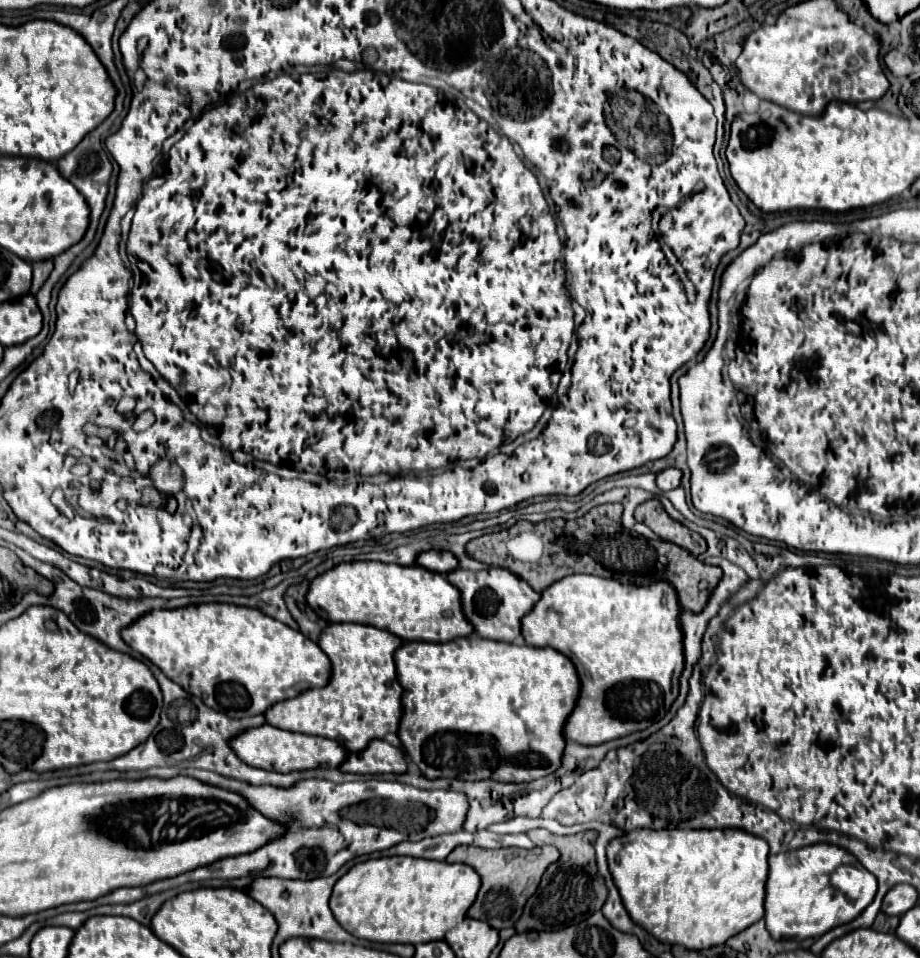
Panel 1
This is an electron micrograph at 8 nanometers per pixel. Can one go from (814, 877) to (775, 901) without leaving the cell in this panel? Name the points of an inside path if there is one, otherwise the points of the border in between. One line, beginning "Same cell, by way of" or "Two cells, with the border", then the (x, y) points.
Same cell, by way of (799, 898)

